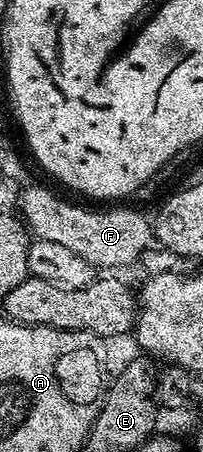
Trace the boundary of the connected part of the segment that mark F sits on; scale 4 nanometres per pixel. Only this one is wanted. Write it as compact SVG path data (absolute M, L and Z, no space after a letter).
M38 185L28 188L25 186L21 190L18 209L29 232L36 239L52 241L67 247L86 262L100 269L122 267L134 262L154 241L153 226L149 218L146 219L132 209L94 211L70 203Z

